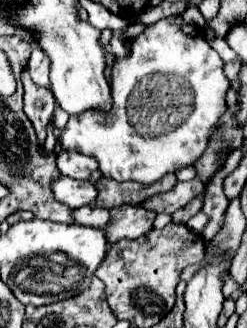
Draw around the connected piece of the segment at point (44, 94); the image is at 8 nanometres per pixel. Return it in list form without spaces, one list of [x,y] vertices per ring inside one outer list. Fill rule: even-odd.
[[[26,69],[22,73],[22,83],[24,83],[24,113],[32,121],[34,131],[38,135],[38,147],[42,149],[44,139],[46,139],[46,127],[56,109],[56,99],[50,89],[44,89],[44,87],[32,83]]]

